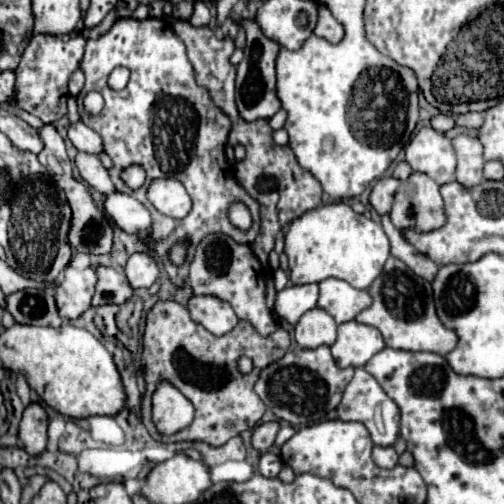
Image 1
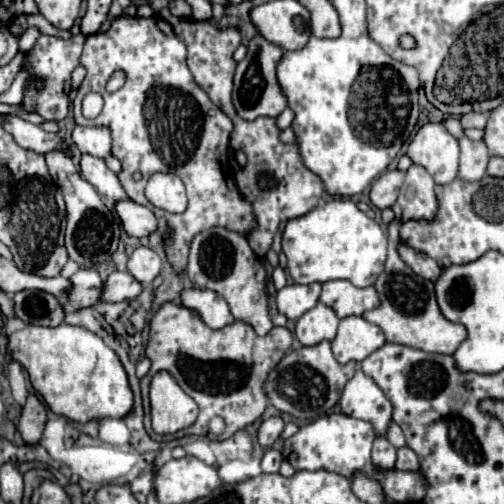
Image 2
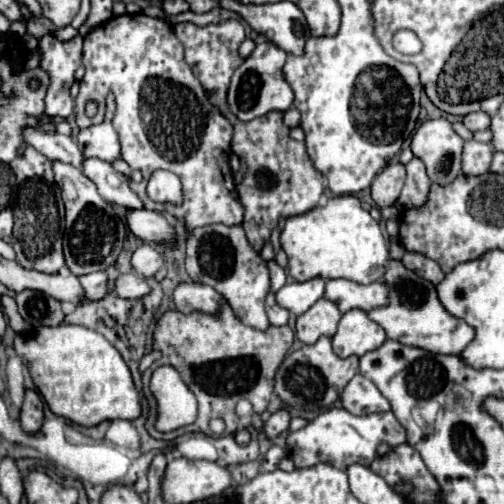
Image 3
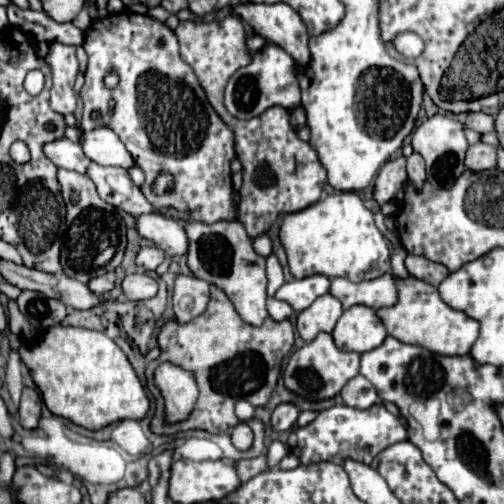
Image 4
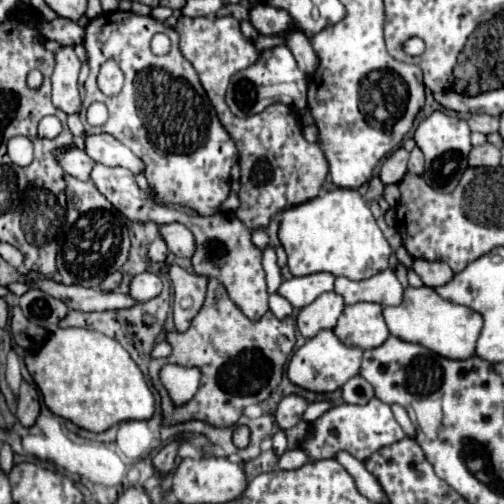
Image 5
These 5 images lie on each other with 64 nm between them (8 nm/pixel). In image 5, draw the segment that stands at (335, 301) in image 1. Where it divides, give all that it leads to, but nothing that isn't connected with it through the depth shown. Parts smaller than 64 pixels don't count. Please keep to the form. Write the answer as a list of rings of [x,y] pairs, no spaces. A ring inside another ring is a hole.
[[[386,268],[384,272],[378,272],[376,276],[358,282],[340,276],[336,278],[334,290],[344,298],[346,304],[378,302],[382,306],[396,306],[402,302],[404,296],[404,286],[400,284],[392,268]]]

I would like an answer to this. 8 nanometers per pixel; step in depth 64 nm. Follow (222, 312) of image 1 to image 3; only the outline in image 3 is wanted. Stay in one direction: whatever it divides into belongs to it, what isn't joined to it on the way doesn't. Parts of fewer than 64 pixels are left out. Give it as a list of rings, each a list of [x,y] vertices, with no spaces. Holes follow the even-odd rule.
[[[182,282],[174,290],[174,304],[176,310],[182,314],[190,314],[190,312],[214,314],[220,306],[220,294],[208,284]]]

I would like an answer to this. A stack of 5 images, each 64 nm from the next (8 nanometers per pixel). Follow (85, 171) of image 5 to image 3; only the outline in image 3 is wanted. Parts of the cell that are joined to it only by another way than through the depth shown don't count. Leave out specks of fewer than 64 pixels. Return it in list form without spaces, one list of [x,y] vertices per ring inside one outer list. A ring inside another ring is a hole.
[[[26,128],[24,136],[26,136],[24,146],[32,144],[38,152],[42,152],[52,162],[66,162],[76,168],[82,168],[86,160],[84,154],[80,152],[80,146],[70,136],[64,136],[58,132],[48,134],[48,132],[34,130],[34,128]]]

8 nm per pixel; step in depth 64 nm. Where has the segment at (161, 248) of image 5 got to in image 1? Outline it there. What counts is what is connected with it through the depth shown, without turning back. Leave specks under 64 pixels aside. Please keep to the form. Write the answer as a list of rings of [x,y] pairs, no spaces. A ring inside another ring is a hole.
[[[136,252],[126,264],[126,276],[132,288],[150,288],[160,274],[160,264],[146,252]]]

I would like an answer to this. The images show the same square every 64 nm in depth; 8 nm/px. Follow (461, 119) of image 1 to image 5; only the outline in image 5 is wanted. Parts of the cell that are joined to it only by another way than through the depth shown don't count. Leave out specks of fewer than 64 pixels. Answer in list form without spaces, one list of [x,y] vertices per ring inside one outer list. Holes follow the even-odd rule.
[[[472,114],[468,118],[468,126],[474,132],[482,132],[482,134],[492,134],[498,132],[498,118],[496,116],[488,116],[488,114]]]

